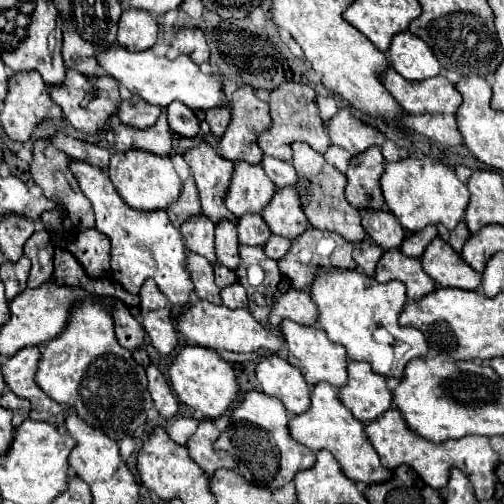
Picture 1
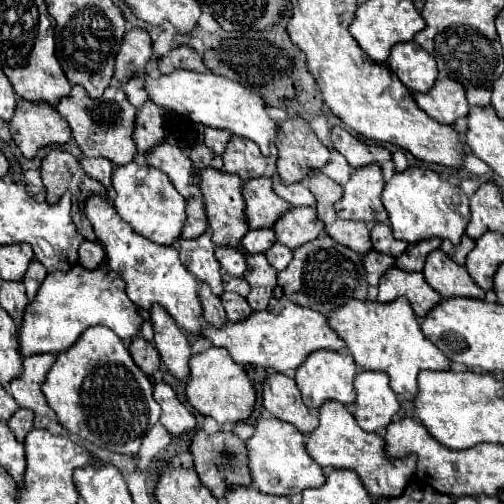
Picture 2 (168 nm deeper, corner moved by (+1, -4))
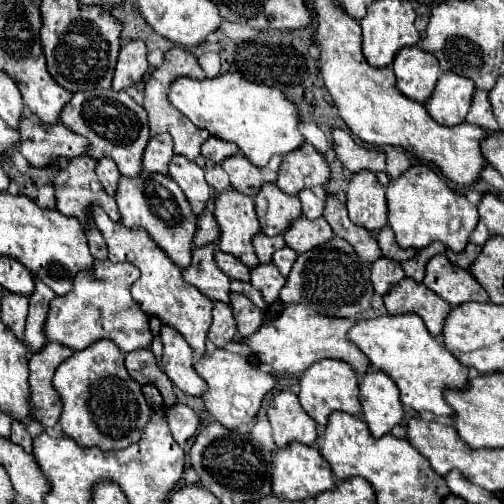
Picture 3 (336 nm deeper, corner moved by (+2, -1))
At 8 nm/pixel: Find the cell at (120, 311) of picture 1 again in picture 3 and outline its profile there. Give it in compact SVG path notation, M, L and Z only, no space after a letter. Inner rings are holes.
M141 349L141 351L131 351L125 355L125 367L129 371L129 375L139 383L153 383L161 395L163 395L163 407L173 407L177 405L177 395L173 391L173 383L169 381L169 377L159 369L155 355L149 349Z

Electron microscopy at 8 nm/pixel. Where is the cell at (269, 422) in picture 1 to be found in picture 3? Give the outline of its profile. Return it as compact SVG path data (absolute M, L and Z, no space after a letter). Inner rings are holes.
M293 443L285 449L277 449L273 455L273 493L285 501L303 501L307 497L317 497L319 493L335 489L335 477L329 463L317 447L307 447Z

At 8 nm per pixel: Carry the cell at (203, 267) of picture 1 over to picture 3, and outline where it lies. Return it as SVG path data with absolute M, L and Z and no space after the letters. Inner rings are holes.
M217 305L213 309L213 323L209 329L209 339L215 347L225 347L231 343L237 335L237 321L233 317L233 311L229 305Z

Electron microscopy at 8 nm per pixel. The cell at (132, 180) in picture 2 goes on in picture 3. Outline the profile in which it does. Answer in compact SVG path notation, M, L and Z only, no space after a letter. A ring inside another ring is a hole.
M143 173L137 181L131 177L121 177L115 199L121 213L121 223L125 227L145 229L179 269L189 267L193 237L197 231L197 215L193 213L181 187L171 177L161 177L159 173Z

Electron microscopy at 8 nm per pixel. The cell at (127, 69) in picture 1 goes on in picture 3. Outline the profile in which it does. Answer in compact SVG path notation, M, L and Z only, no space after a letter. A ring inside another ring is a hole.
M225 73L215 79L177 79L171 85L169 101L199 129L207 129L213 137L235 143L241 153L255 165L265 167L273 155L297 151L305 137L299 133L297 107L275 87L257 85L239 73Z

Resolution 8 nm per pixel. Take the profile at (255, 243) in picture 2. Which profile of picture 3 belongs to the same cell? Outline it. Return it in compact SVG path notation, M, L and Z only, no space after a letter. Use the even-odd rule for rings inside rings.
M259 233L253 241L255 245L255 253L259 257L261 263L271 263L271 255L277 251L277 249L283 249L285 247L285 241L281 235L277 237L265 237L263 233Z

